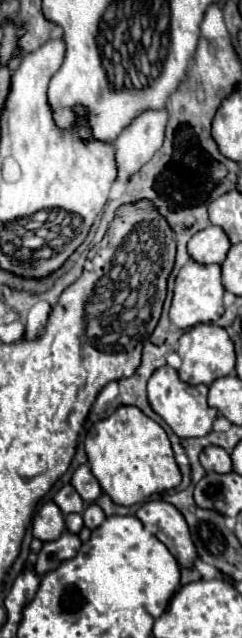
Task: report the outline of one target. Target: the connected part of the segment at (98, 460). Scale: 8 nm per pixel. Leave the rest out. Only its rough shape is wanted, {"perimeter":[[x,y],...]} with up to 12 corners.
{"perimeter":[[123,405],[87,433],[91,473],[117,505],[173,489],[167,433]]}

